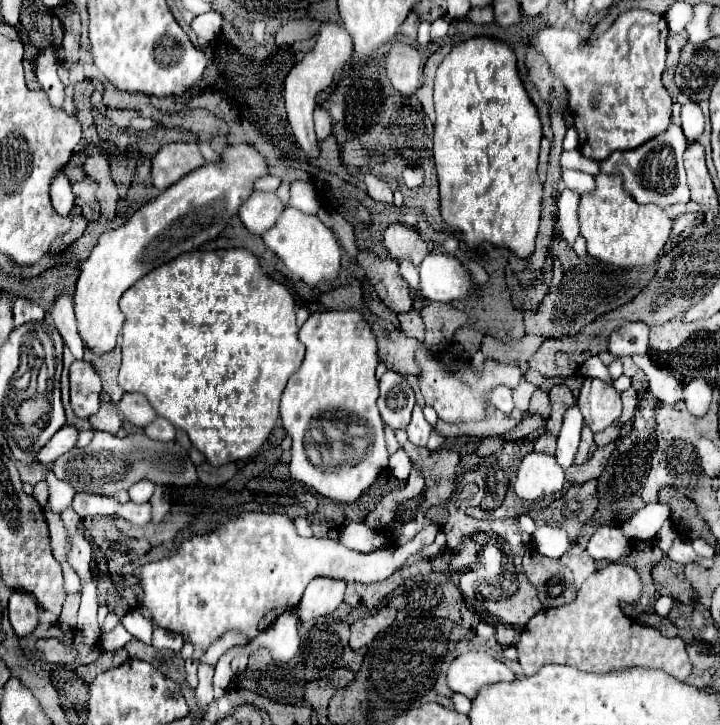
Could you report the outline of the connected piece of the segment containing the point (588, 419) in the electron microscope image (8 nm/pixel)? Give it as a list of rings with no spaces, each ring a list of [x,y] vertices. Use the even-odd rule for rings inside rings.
[[[586,378],[578,396],[578,406],[582,410],[586,426],[598,434],[610,424],[614,424],[622,412],[620,394],[598,378]]]

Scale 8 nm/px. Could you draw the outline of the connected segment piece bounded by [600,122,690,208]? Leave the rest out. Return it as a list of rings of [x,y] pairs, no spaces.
[[[670,122],[668,130],[650,138],[642,146],[634,150],[614,152],[606,160],[600,162],[600,174],[618,174],[622,178],[622,188],[626,194],[630,194],[638,204],[656,204],[656,206],[670,206],[678,202],[688,202],[690,192],[686,186],[686,172],[684,172],[684,160],[682,154],[688,146],[688,140],[682,132],[682,128],[674,122]]]

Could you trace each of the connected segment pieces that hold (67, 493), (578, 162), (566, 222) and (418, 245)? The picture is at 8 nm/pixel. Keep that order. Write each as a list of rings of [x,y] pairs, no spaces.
[[[44,472],[44,482],[48,482],[48,502],[46,502],[46,506],[52,510],[52,514],[60,516],[70,506],[76,490],[68,482],[58,480],[52,472]]]
[[[572,150],[572,152],[564,152],[562,154],[562,160],[560,160],[560,166],[564,170],[580,170],[580,172],[590,172],[590,174],[598,174],[598,162],[592,162],[592,160],[586,160],[578,150]]]
[[[562,190],[560,198],[558,198],[558,228],[562,232],[564,242],[568,244],[568,248],[574,246],[574,240],[578,238],[578,222],[576,222],[576,212],[578,212],[578,200],[580,196],[572,190]]]
[[[392,224],[386,228],[384,248],[388,250],[390,258],[410,260],[414,266],[418,266],[428,254],[426,242],[420,238],[420,234],[404,224]]]

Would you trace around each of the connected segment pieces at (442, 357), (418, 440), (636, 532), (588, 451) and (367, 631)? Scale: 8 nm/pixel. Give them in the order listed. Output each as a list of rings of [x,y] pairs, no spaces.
[[[420,344],[420,348],[416,350],[416,364],[420,366],[418,386],[426,404],[432,406],[438,418],[448,424],[484,420],[488,416],[488,394],[496,386],[516,388],[522,378],[518,364],[502,364],[494,358],[484,358],[482,370],[476,370],[470,356],[456,344],[448,344],[440,352],[432,352],[428,346]]]
[[[416,404],[416,406],[414,406],[414,412],[412,412],[412,420],[410,420],[408,428],[406,428],[410,442],[416,444],[416,446],[424,446],[424,444],[428,442],[432,430],[434,430],[434,428],[426,422],[426,418],[424,418],[424,414],[422,414],[422,408]]]
[[[654,502],[654,504],[646,504],[632,518],[628,518],[622,528],[628,536],[640,538],[640,540],[650,540],[662,528],[662,524],[670,518],[672,518],[672,510],[666,504]]]
[[[584,426],[584,428],[582,428],[582,440],[580,440],[580,446],[578,446],[574,464],[582,464],[582,462],[586,462],[586,460],[594,454],[594,450],[596,450],[596,444],[594,444],[592,432]]]
[[[384,606],[382,610],[378,610],[376,614],[368,616],[368,618],[362,618],[358,622],[354,622],[350,628],[352,628],[352,634],[350,634],[350,648],[352,650],[358,650],[362,648],[364,644],[370,644],[378,632],[386,630],[396,618],[396,610],[390,608],[390,606]]]

